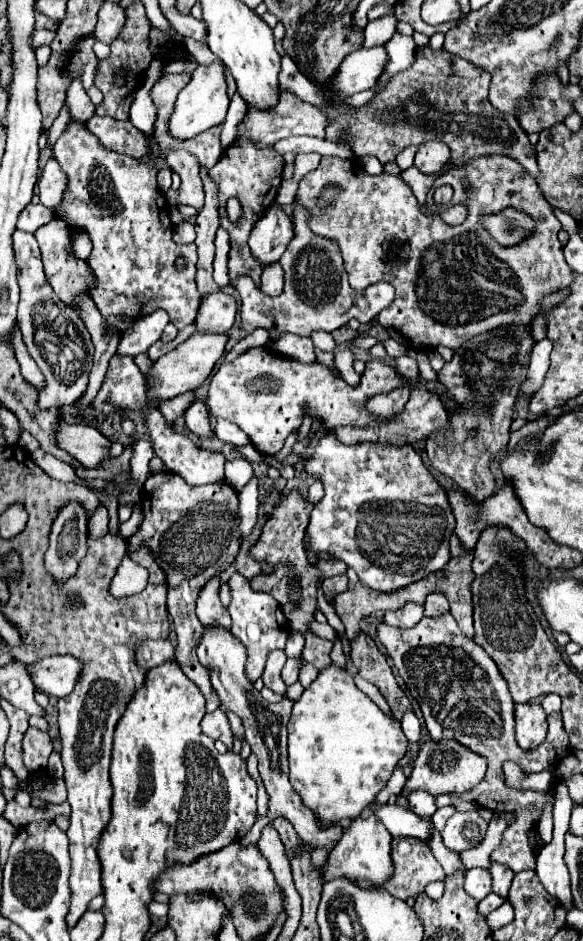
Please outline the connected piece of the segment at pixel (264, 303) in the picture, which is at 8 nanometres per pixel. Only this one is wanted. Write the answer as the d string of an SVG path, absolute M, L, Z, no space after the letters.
M298 200L292 202L294 208L294 240L288 244L286 252L280 258L284 268L284 292L276 298L258 290L258 286L248 276L238 276L230 286L240 296L242 308L242 328L252 332L262 326L270 332L272 338L278 338L282 332L292 332L298 336L310 336L314 330L334 332L336 328L348 324L350 318L358 318L362 324L372 322L388 304L394 300L394 287L384 281L358 292L348 284L346 270L342 266L342 256L338 244L328 238L322 238L310 230L310 212L302 208Z

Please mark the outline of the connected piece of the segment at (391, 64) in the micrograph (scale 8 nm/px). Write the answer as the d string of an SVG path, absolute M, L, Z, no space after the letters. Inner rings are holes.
M394 32L394 36L384 44L384 50L386 50L386 56L388 56L388 62L384 66L384 72L380 74L376 86L374 86L374 92L380 94L388 80L396 74L396 72L402 72L406 68L412 66L412 60L414 60L414 52L416 52L416 44L414 44L414 38L410 36L404 36L400 32Z

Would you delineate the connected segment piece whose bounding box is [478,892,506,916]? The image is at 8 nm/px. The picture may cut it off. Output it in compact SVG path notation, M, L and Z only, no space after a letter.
M490 892L482 902L478 902L478 912L482 912L484 916L488 916L492 910L500 908L504 902L506 902L504 896L496 896L494 892Z

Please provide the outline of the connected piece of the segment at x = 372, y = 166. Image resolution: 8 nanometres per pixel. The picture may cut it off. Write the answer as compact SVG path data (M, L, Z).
M365 156L359 158L362 169L370 175L378 175L383 172L383 164L375 156Z

